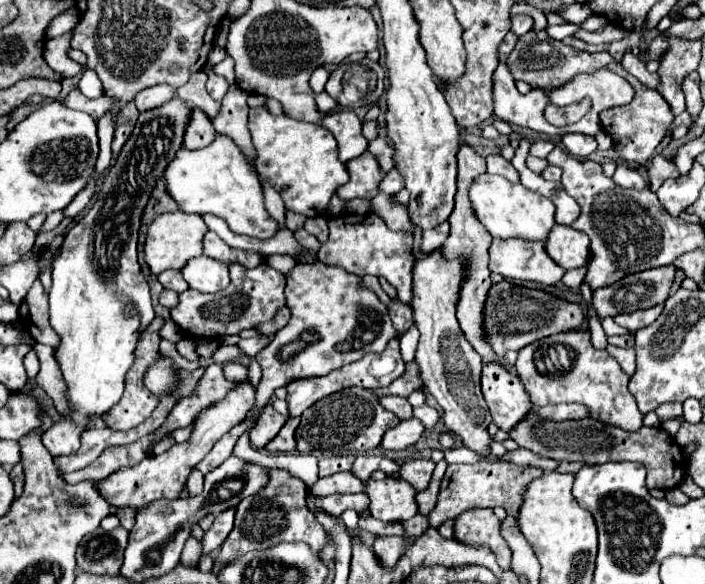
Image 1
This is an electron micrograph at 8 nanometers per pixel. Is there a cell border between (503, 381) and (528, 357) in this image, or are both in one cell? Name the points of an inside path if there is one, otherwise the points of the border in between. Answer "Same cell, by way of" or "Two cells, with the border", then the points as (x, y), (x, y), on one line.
Two cells, with the border (513, 370), (521, 379), (521, 382), (524, 383), (525, 390), (528, 390), (531, 402), (535, 408)

